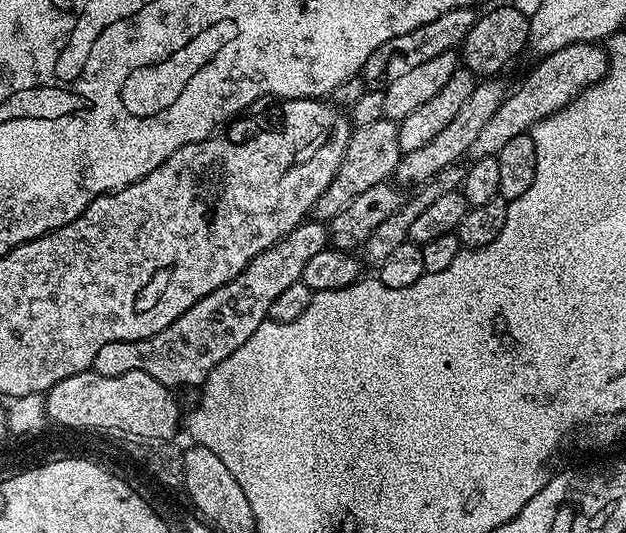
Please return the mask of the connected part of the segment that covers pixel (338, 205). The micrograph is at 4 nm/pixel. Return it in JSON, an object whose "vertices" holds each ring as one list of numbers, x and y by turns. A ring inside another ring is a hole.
{"vertices":[[383,119,379,122,371,122,362,128,353,128,349,137,349,145,343,154,343,162,335,174,335,178,319,194,311,213,312,219,317,222,328,222,335,218,346,208,359,194,371,190,371,186,379,186,386,183,392,177,393,171,402,158,399,150,399,130,392,120]]}

